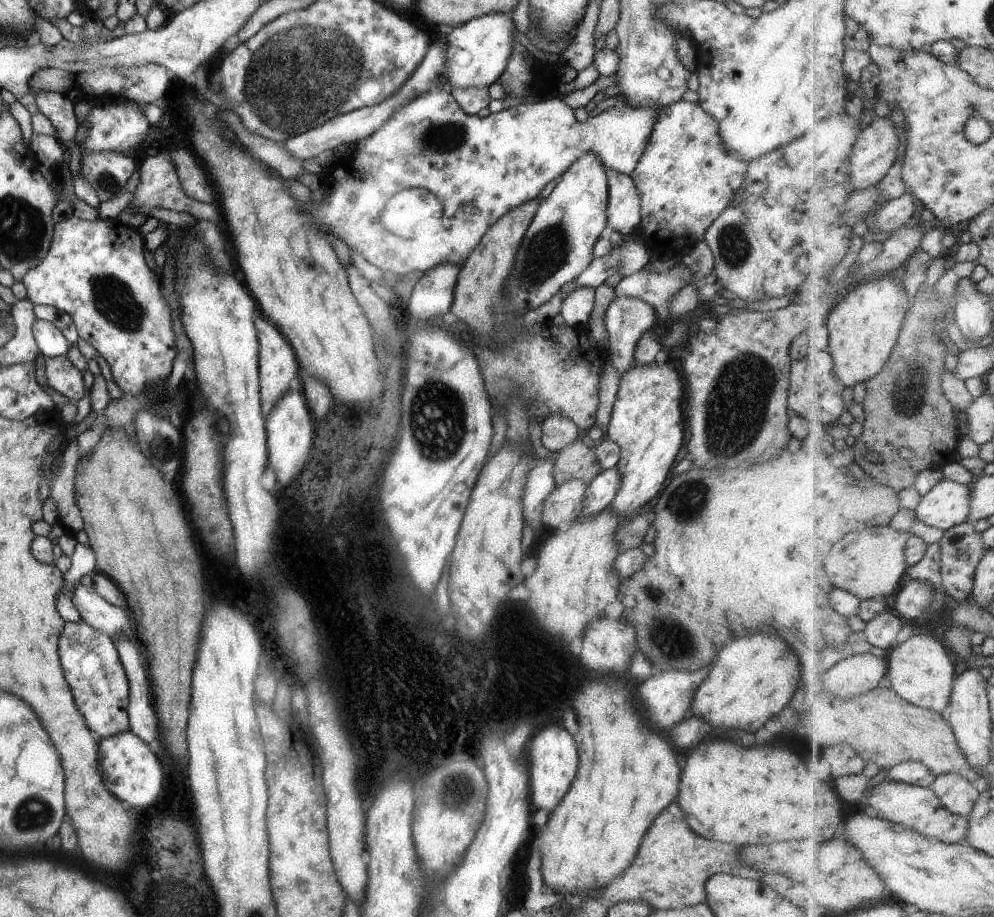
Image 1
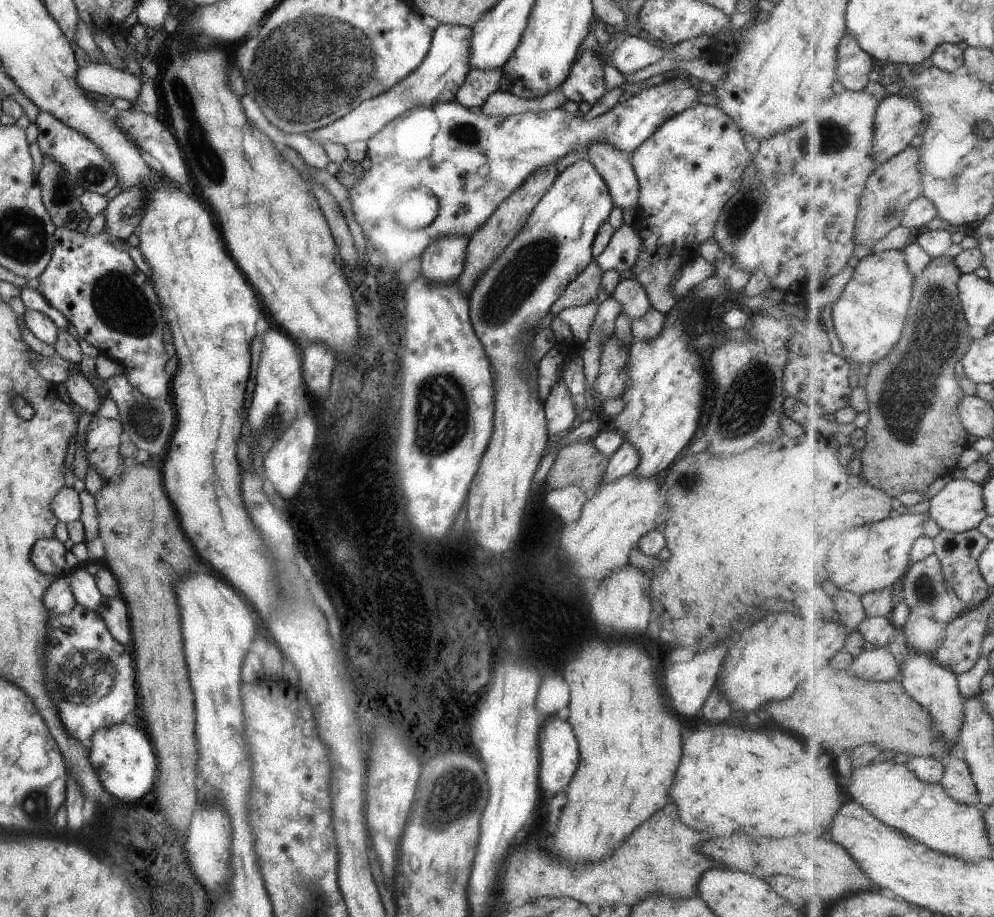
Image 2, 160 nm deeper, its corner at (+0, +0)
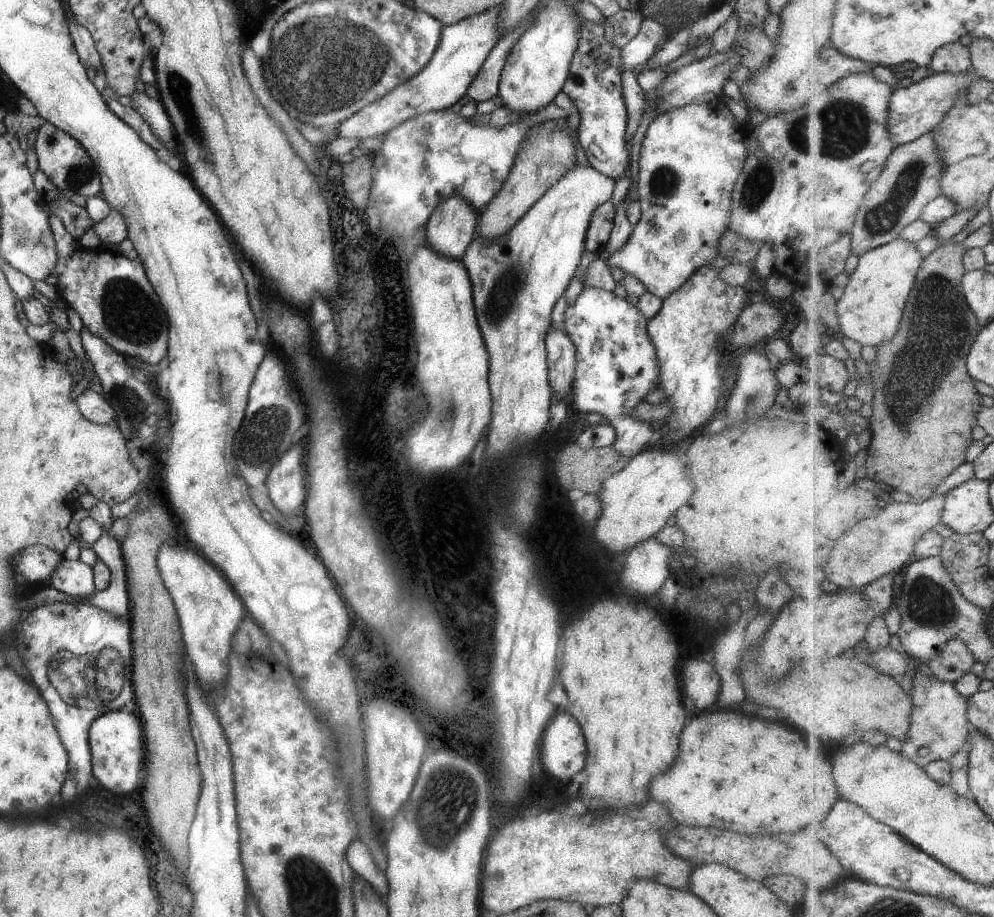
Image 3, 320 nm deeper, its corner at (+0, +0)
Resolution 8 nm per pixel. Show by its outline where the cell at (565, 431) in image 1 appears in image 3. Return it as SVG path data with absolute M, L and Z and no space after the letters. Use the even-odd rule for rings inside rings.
M550 323L550 327L547 329L544 338L544 345L546 350L546 363L547 363L547 378L549 386L553 394L557 394L557 396L562 398L570 396L571 393L571 385L573 380L573 371L574 371L574 354L575 347L571 343L572 339L568 337L561 330L556 329Z

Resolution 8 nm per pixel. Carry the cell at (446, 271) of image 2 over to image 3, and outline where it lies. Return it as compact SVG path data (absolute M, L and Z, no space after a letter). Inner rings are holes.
M457 192L439 201L424 224L426 241L436 253L460 259L477 232L476 212Z

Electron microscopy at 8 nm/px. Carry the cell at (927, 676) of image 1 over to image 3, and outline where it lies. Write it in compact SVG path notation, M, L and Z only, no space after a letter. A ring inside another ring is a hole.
M927 662L914 664L914 700L912 723L909 737L904 742L901 753L919 766L926 767L935 761L950 761L965 749L971 738L972 724L967 718L968 698L963 696L953 683L935 679Z

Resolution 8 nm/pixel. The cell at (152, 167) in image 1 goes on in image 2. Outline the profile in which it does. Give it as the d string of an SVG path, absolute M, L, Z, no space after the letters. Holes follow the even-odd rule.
M135 185L108 200L104 208L104 229L109 236L125 241L129 234L135 232L146 207L142 196L142 185Z

